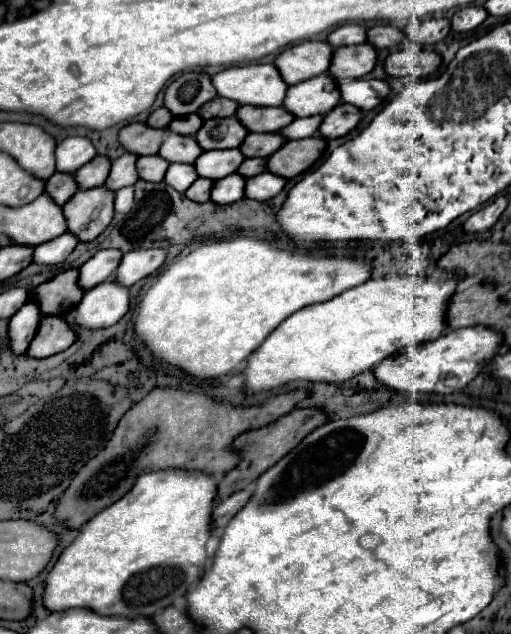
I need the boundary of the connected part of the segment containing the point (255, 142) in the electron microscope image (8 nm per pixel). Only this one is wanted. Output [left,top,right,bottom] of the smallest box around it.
[239,132,285,158]

